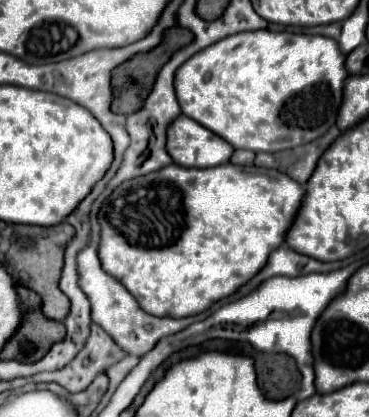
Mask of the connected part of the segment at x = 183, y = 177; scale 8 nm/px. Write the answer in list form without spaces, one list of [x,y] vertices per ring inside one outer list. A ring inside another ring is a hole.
[[[177,164],[167,166],[165,170],[159,170],[155,174],[147,174],[141,178],[133,178],[129,182],[123,182],[103,204],[99,212],[99,224],[101,224],[101,244],[99,244],[99,258],[101,266],[107,274],[117,278],[125,288],[131,290],[135,300],[141,304],[141,308],[153,316],[169,316],[169,318],[185,318],[185,316],[195,316],[211,308],[215,302],[235,294],[243,284],[247,284],[253,276],[261,272],[261,268],[267,264],[269,254],[277,250],[283,242],[285,236],[301,208],[301,202],[305,198],[305,188],[291,180],[287,174],[281,174],[277,170],[265,170],[265,174],[251,172],[243,166],[235,164],[219,164],[215,168],[183,168]]]

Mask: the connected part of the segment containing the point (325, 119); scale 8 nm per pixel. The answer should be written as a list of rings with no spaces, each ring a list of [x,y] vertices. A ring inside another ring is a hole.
[[[255,30],[223,38],[189,58],[175,74],[175,92],[185,116],[213,130],[235,148],[281,152],[323,136],[335,124],[343,102],[345,78],[345,56],[331,38]]]

